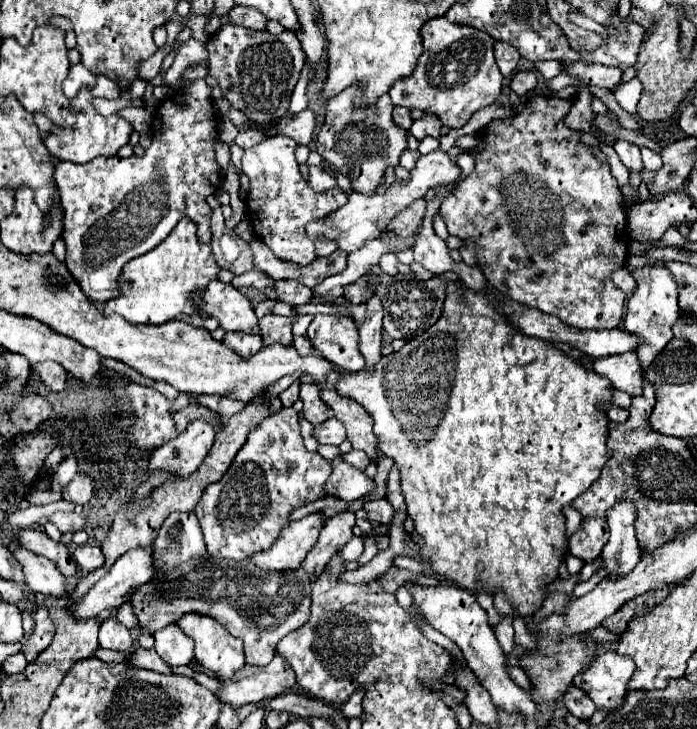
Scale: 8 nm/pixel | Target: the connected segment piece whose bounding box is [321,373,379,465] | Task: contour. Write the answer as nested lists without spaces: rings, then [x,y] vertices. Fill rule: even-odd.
[[[329,373],[325,385],[321,385],[321,399],[335,411],[335,417],[345,425],[347,439],[353,449],[361,449],[377,465],[377,435],[373,433],[371,415],[355,401],[345,403],[345,399],[335,391],[335,377]]]

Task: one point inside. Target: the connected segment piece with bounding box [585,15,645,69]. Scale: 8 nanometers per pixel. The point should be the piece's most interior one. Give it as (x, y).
(621, 47)

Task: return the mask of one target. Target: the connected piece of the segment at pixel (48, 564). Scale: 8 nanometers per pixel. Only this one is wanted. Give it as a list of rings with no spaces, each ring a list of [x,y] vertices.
[[[17,545],[17,549],[13,551],[13,557],[17,557],[17,561],[21,561],[25,581],[35,593],[55,595],[55,597],[65,595],[63,575],[59,573],[59,569],[53,561],[35,555],[33,551],[25,549],[23,545]]]

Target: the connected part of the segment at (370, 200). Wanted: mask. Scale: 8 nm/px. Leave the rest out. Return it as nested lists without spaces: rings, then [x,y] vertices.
[[[437,149],[437,151],[433,151],[429,155],[421,155],[417,159],[415,167],[409,173],[411,175],[409,175],[407,181],[397,181],[397,183],[389,185],[383,195],[377,195],[377,193],[363,195],[363,193],[353,191],[349,195],[349,201],[341,209],[337,209],[329,217],[323,217],[323,219],[313,221],[313,223],[307,225],[309,237],[311,239],[317,239],[321,235],[325,239],[333,239],[333,241],[337,241],[339,249],[343,249],[345,253],[351,253],[351,251],[363,247],[367,241],[379,237],[385,231],[385,227],[389,225],[389,221],[397,213],[401,213],[413,201],[421,199],[431,187],[435,187],[437,183],[445,183],[445,181],[453,181],[453,179],[461,177],[461,167],[457,163],[453,163],[453,159],[449,157],[447,151]]]

